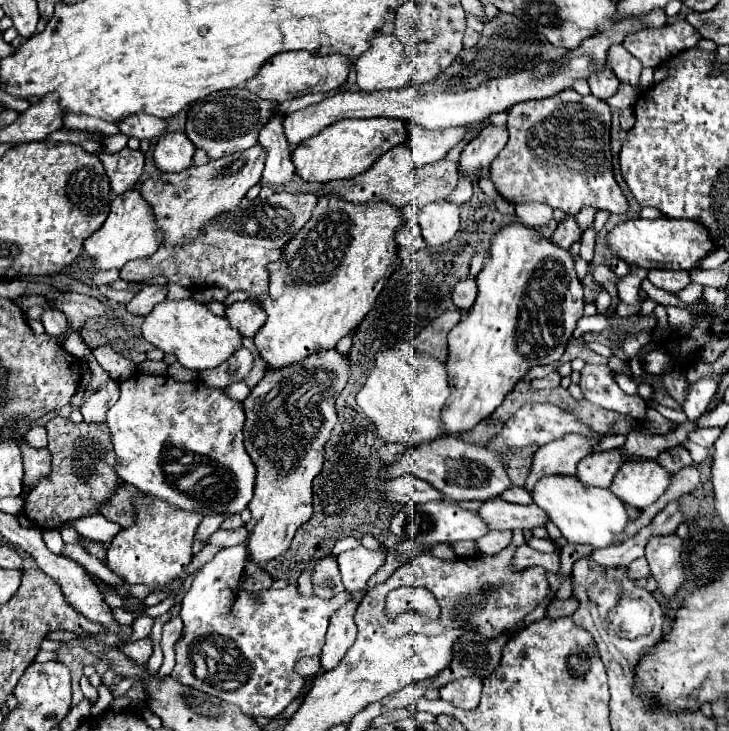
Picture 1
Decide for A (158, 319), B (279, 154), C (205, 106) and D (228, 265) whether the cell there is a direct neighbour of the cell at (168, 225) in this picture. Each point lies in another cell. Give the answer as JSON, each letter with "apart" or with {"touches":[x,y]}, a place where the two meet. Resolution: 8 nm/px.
{"A":"apart","B":{"touches":[264,159]},"C":{"touches":[234,153]},"D":{"touches":[203,227]}}

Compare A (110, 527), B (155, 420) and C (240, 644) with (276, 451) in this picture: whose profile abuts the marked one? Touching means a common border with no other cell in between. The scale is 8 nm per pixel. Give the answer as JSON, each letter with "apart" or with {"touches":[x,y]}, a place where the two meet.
{"A":"apart","B":{"touches":[248,453]},"C":{"touches":[247,551]}}

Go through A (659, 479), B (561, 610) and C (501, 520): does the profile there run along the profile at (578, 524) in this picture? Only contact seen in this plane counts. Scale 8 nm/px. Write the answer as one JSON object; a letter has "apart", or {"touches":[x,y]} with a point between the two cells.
{"A":{"touches":[616,496]},"B":"apart","C":{"touches":[542,509]}}

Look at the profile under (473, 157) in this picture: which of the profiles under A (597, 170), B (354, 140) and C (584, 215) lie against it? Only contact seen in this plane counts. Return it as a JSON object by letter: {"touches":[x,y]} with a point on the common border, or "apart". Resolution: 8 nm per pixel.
{"A":{"touches":[502,148]},"B":"apart","C":"apart"}

